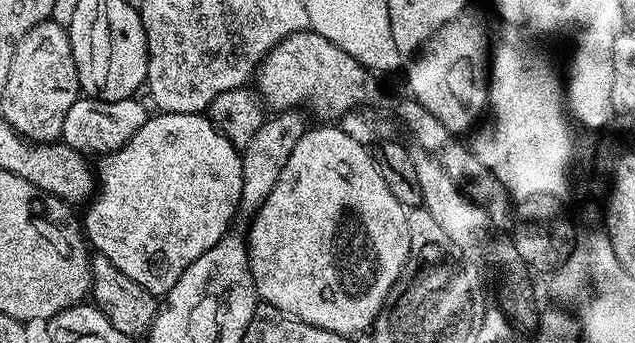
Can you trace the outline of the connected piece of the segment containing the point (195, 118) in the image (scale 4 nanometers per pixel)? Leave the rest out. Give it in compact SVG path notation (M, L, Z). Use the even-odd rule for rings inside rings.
M158 112L144 122L144 126L128 139L126 145L120 146L118 150L109 155L103 155L97 162L99 164L98 168L96 164L96 191L89 201L90 209L86 212L85 239L97 255L108 258L108 262L112 262L116 270L128 274L132 282L144 286L144 290L148 290L153 296L165 297L166 293L172 290L172 286L180 282L180 274L184 274L184 270L188 270L188 266L192 266L192 262L196 262L196 258L200 258L204 250L212 250L212 246L216 246L216 242L220 242L220 238L231 231L230 219L236 214L239 215L242 203L242 153L235 148L232 142L228 142L228 138L224 138L224 134L212 123L209 115L200 112L189 112L188 114Z

